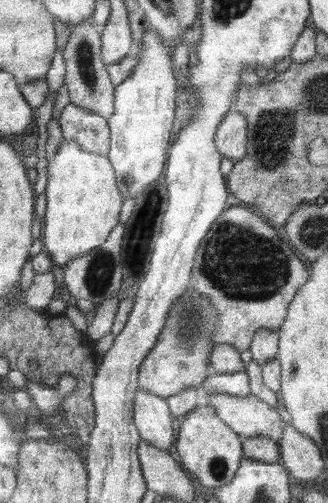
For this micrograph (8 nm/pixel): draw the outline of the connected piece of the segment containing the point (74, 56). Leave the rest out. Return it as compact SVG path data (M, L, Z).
M92 21L73 26L72 38L64 49L66 65L68 65L67 87L71 101L93 112L110 119L116 113L116 84L108 71L108 64L103 56L102 28Z

